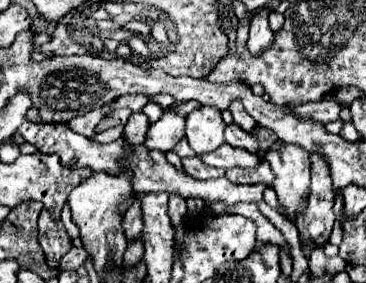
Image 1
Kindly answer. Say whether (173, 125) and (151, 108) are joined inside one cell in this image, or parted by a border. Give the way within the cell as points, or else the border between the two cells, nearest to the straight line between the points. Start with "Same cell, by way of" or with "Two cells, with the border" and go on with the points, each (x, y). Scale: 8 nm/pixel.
Two cells, with the border (149, 126), (153, 125), (157, 120), (159, 120), (159, 118), (161, 118), (161, 116), (164, 114), (164, 112)

